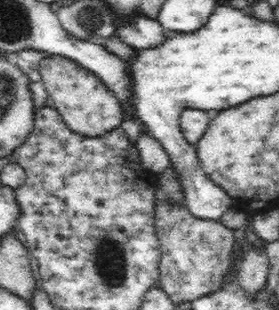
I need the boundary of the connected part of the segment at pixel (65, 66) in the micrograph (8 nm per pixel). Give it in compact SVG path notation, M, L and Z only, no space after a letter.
M62 55L45 57L39 65L39 74L54 107L61 114L63 121L81 135L100 136L119 128L125 119L123 107L117 96L91 71L81 68Z

